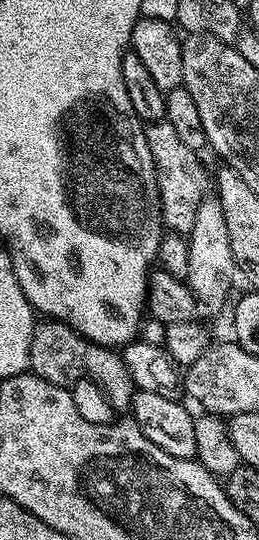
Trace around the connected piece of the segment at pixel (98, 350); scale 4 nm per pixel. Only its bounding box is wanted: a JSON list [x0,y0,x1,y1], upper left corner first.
[30,320,136,410]

